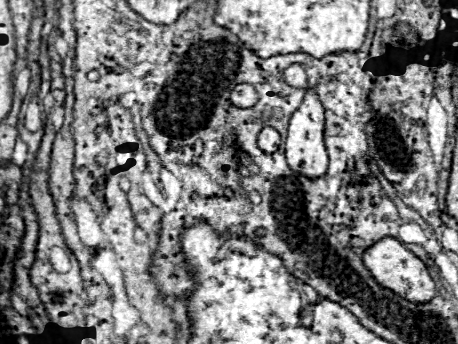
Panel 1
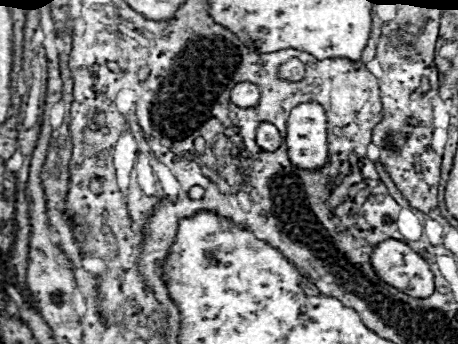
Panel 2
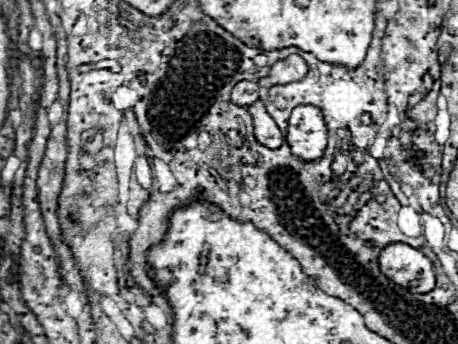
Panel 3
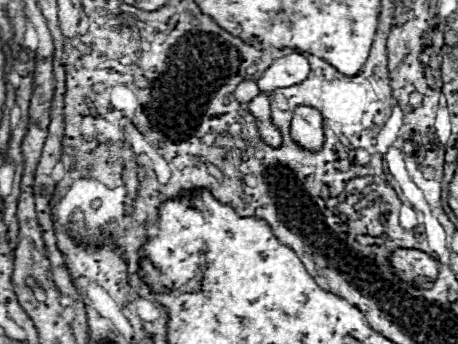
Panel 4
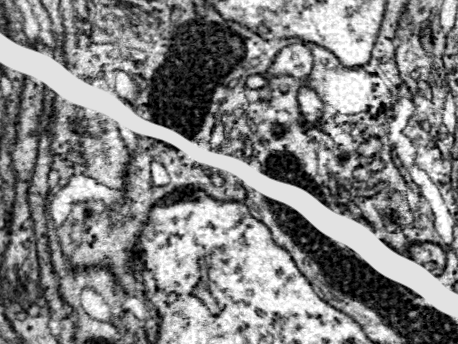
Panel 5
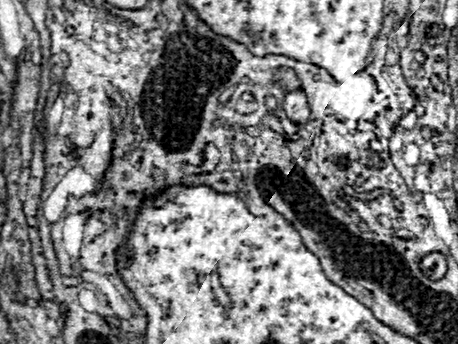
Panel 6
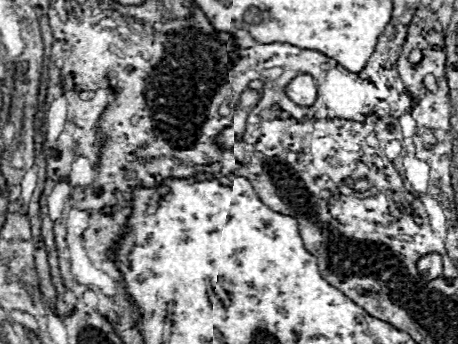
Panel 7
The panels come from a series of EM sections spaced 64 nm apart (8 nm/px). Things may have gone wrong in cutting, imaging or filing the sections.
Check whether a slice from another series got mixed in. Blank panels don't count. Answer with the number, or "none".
none

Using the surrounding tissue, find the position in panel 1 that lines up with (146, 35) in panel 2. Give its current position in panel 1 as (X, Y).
(146, 35)

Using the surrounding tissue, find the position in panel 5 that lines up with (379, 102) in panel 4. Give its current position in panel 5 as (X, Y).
(384, 92)

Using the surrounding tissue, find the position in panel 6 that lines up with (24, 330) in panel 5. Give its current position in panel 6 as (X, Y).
(25, 323)

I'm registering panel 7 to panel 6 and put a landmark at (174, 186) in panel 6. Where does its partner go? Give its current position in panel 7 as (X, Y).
(179, 185)

